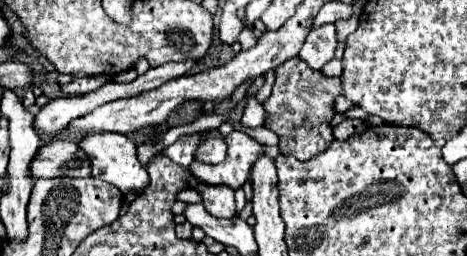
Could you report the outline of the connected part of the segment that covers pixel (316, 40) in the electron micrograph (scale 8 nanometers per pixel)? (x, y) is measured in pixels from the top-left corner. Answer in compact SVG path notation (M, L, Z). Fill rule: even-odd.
M323 24L309 32L299 56L305 60L313 70L321 70L327 62L333 60L337 48L337 32L333 24Z

